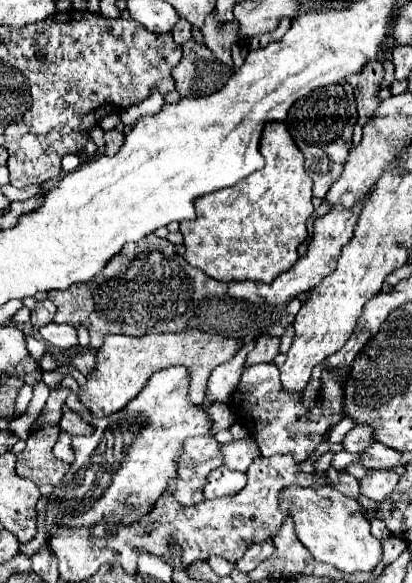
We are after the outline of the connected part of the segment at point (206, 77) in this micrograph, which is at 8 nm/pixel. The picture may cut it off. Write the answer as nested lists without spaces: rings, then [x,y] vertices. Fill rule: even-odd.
[[[191,38],[183,44],[183,58],[175,70],[171,70],[171,76],[175,80],[175,90],[181,96],[201,98],[221,90],[231,78],[231,70],[217,62],[207,46],[197,44]]]

